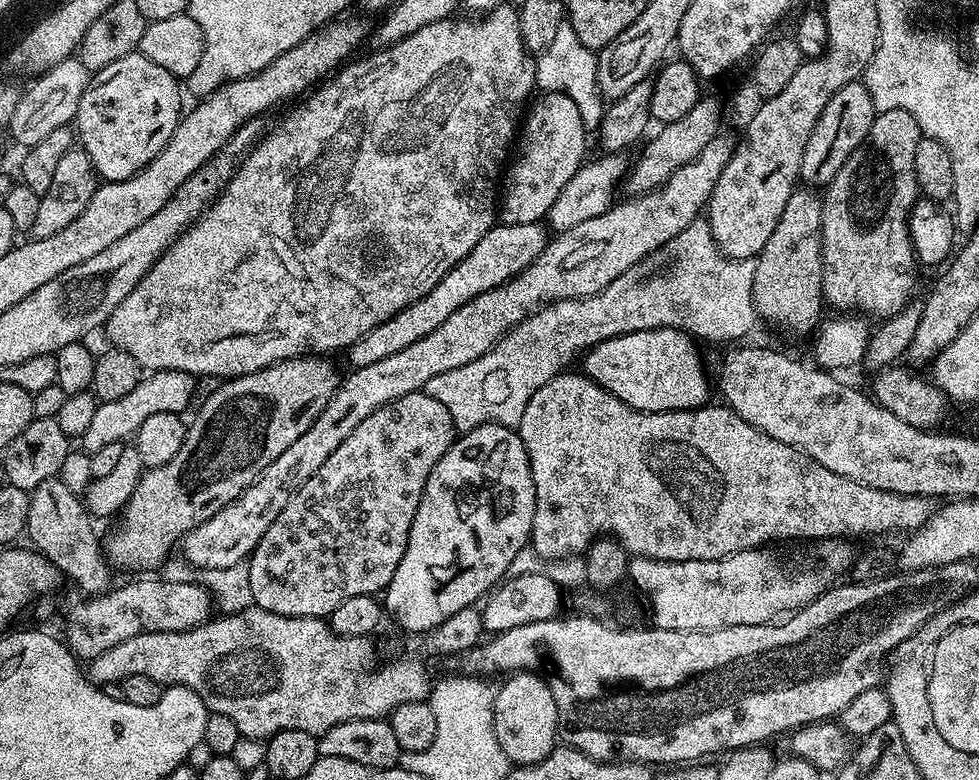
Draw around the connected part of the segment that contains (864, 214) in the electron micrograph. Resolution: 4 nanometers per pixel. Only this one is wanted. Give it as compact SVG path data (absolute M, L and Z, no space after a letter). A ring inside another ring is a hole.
M906 110L877 112L858 150L823 189L824 299L829 305L857 304L869 317L887 318L913 295L918 261L908 237L908 214L918 199L914 149L920 139L918 122Z

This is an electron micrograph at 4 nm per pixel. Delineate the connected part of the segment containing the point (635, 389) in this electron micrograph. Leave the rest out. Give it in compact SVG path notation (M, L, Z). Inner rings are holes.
M655 328L638 330L621 336L611 336L595 344L583 353L583 375L602 386L614 398L629 404L634 410L643 412L687 412L693 408L703 408L708 400L708 376L696 354L689 333L678 328Z

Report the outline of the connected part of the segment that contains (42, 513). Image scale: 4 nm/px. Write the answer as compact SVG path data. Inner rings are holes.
M53 478L31 489L28 501L30 510L26 536L32 539L31 547L46 557L60 571L61 577L68 579L69 576L89 597L108 592L113 583L113 569L109 557L100 553L100 540L92 525L94 520L83 499L62 486L60 479Z

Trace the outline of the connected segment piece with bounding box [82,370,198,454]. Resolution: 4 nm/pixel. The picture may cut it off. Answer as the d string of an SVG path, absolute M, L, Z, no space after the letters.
M178 370L149 371L138 382L138 386L134 386L134 390L130 390L130 394L126 394L122 398L97 403L94 419L90 421L90 426L82 437L83 451L91 454L102 450L102 446L110 446L110 442L124 444L131 441L136 435L138 426L142 426L142 422L146 422L146 418L152 417L153 414L187 413L187 408L193 407L192 398L196 394L196 384L198 384L197 377L188 372L179 372Z

